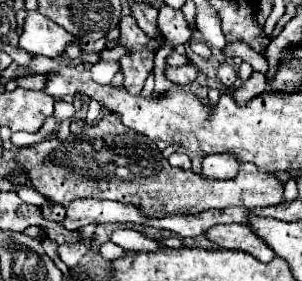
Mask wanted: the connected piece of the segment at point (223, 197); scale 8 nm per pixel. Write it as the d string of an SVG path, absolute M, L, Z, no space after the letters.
M108 114L94 126L84 126L84 132L78 136L68 136L66 140L50 138L26 148L20 148L16 154L20 164L28 170L30 180L34 188L50 198L54 204L68 206L72 200L78 198L96 198L96 200L118 200L118 202L132 202L138 204L146 214L150 216L170 216L170 214L200 214L204 210L212 208L228 208L228 206L244 206L244 208L256 208L256 206L274 206L282 204L284 200L284 184L276 178L274 172L264 172L258 166L246 162L240 166L240 172L232 180L210 180L194 174L192 170L182 170L170 166L170 162L158 152L158 146L126 128L118 114Z

